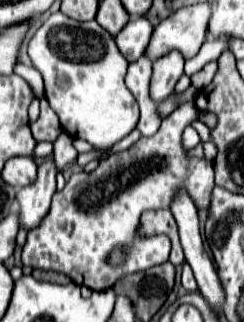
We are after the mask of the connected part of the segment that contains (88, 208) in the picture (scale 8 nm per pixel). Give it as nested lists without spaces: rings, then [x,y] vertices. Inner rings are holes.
[[[186,101],[180,107],[176,107],[168,117],[164,117],[156,135],[140,137],[140,141],[134,143],[130,149],[114,153],[108,159],[100,161],[100,165],[92,173],[84,173],[84,171],[74,173],[68,179],[64,191],[58,191],[54,195],[50,213],[44,217],[40,227],[28,233],[26,245],[22,247],[23,265],[28,265],[32,269],[42,269],[42,271],[64,273],[76,285],[82,285],[84,281],[84,285],[90,287],[92,291],[104,291],[104,289],[110,289],[124,275],[146,271],[154,265],[166,263],[168,261],[166,253],[144,253],[144,239],[136,237],[136,223],[142,211],[146,209],[168,209],[170,203],[174,201],[174,195],[180,189],[188,191],[188,195],[194,199],[194,205],[198,205],[200,209],[206,209],[204,205],[208,205],[210,209],[210,191],[214,189],[214,165],[212,161],[206,161],[206,159],[188,157],[186,149],[182,147],[182,131],[186,129],[186,125],[196,121],[198,115],[200,111],[196,109],[196,105],[192,101]],[[116,245],[126,245],[126,247],[132,245],[126,263],[120,267],[112,267],[106,263],[106,257]]]

